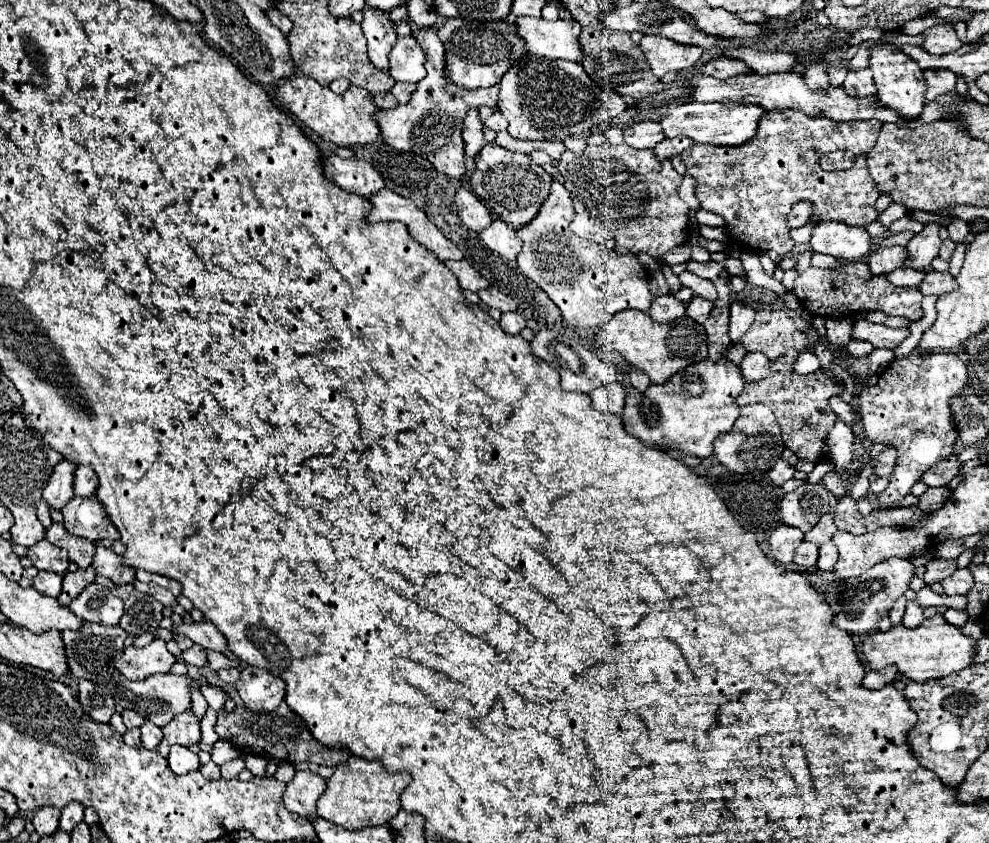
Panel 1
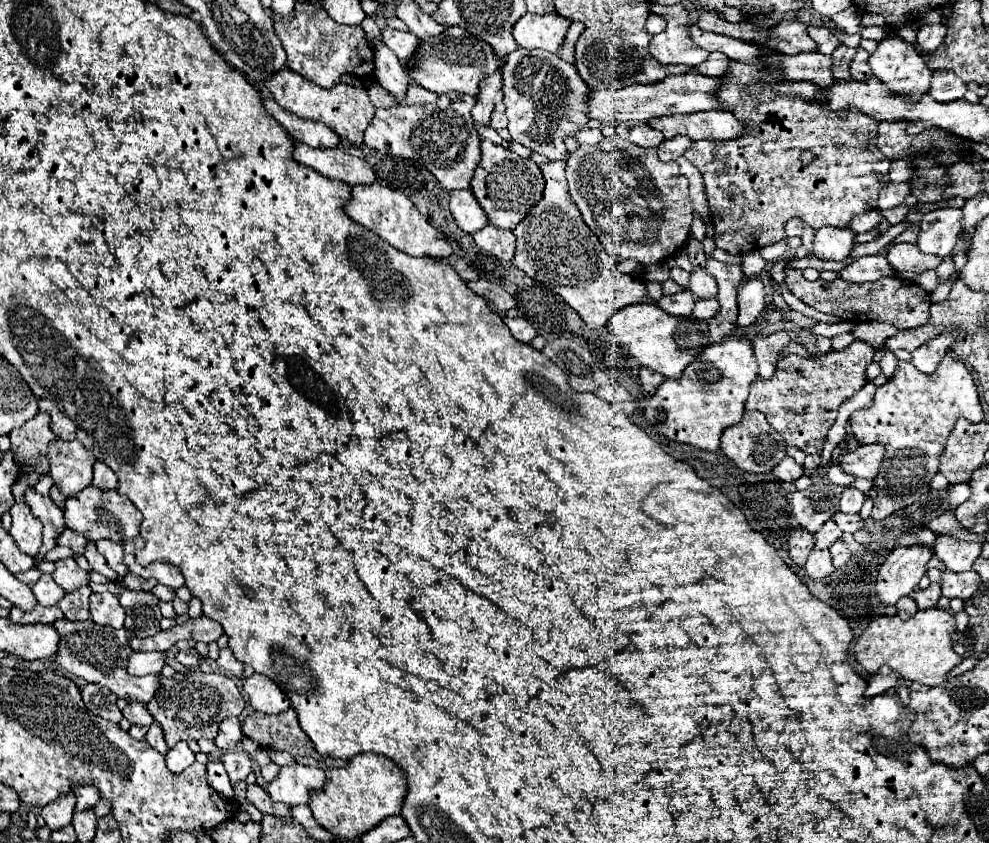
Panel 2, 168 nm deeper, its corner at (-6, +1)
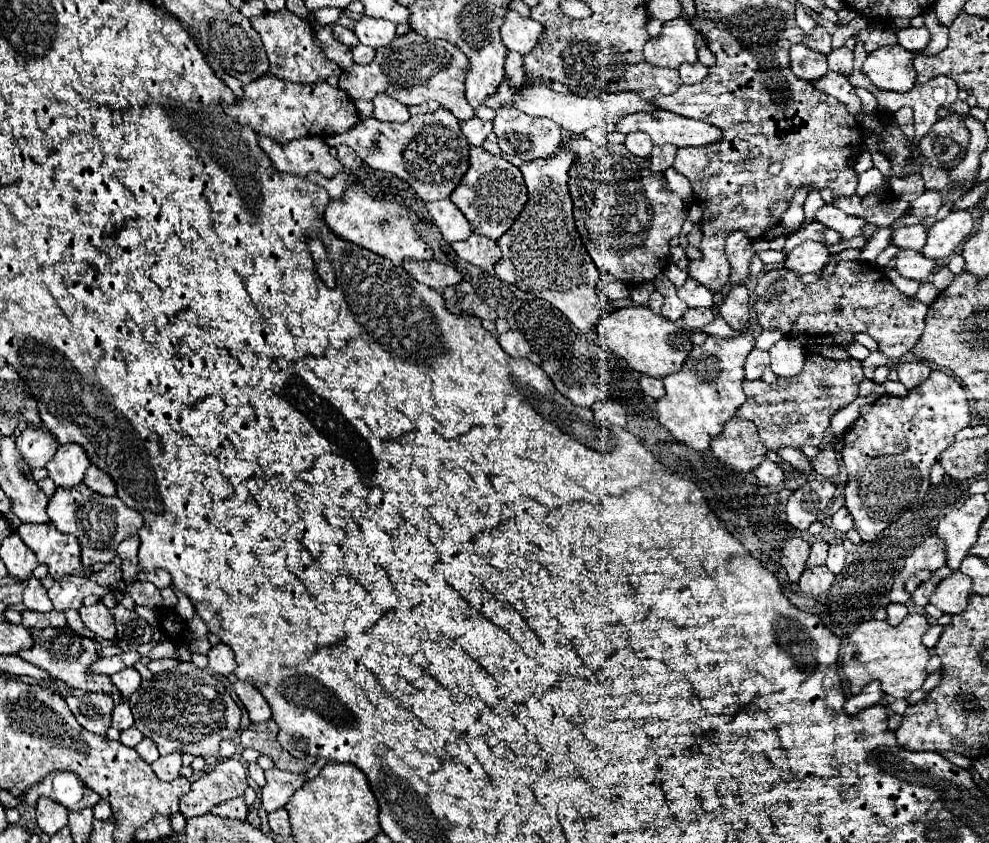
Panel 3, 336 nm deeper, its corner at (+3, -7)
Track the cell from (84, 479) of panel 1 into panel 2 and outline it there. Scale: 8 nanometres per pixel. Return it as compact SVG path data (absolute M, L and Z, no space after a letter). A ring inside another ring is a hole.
M96 461L94 463L94 481L92 481L96 487L100 487L102 491L108 491L108 489L116 489L118 487L118 477L114 475L114 471L102 463L102 461Z

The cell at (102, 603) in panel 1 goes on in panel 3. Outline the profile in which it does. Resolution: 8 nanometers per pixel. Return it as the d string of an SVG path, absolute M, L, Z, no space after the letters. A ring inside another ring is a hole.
M95 603L89 607L79 609L83 623L101 639L113 639L115 637L115 619L111 615L111 609L105 607L105 603Z

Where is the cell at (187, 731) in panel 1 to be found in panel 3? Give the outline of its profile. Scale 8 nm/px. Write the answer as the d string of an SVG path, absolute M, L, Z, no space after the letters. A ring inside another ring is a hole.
M179 663L177 669L157 673L151 681L143 681L139 691L129 697L129 705L135 727L155 741L161 755L179 751L201 755L207 763L219 761L221 739L233 739L241 721L241 709L227 693L221 677L193 663Z

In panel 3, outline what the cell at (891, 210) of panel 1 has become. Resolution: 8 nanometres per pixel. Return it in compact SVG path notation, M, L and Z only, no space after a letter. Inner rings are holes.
M811 221L811 223L809 223L805 229L803 229L803 231L793 233L793 235L789 237L785 251L793 249L795 245L799 245L801 241L807 241L807 239L813 239L813 241L823 241L823 239L825 239L825 233L827 233L827 225L817 223L817 221Z

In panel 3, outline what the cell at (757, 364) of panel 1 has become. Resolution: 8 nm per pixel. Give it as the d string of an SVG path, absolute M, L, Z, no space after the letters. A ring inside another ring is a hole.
M753 349L745 361L745 379L761 379L763 369L769 367L769 355L767 351Z

